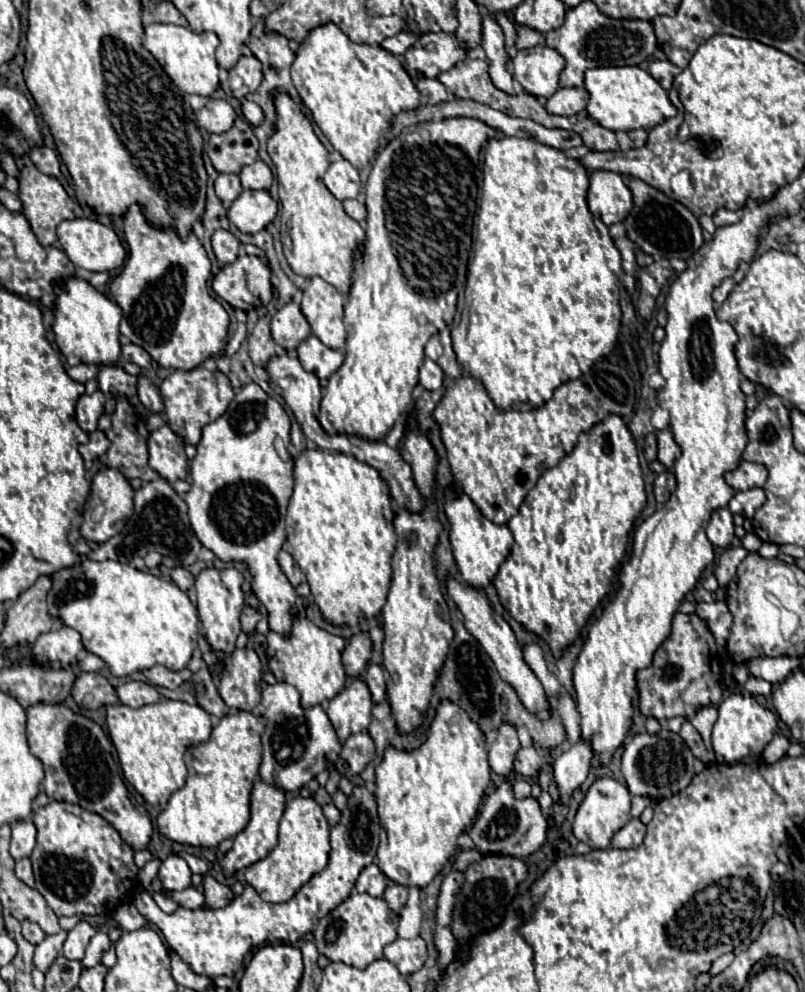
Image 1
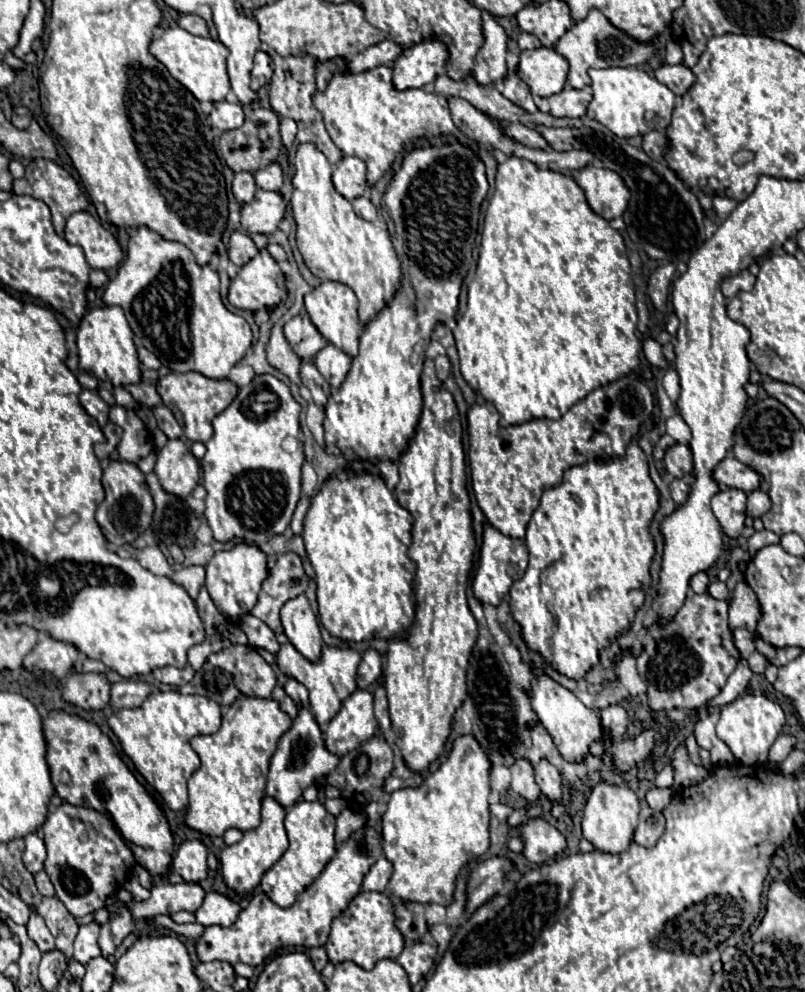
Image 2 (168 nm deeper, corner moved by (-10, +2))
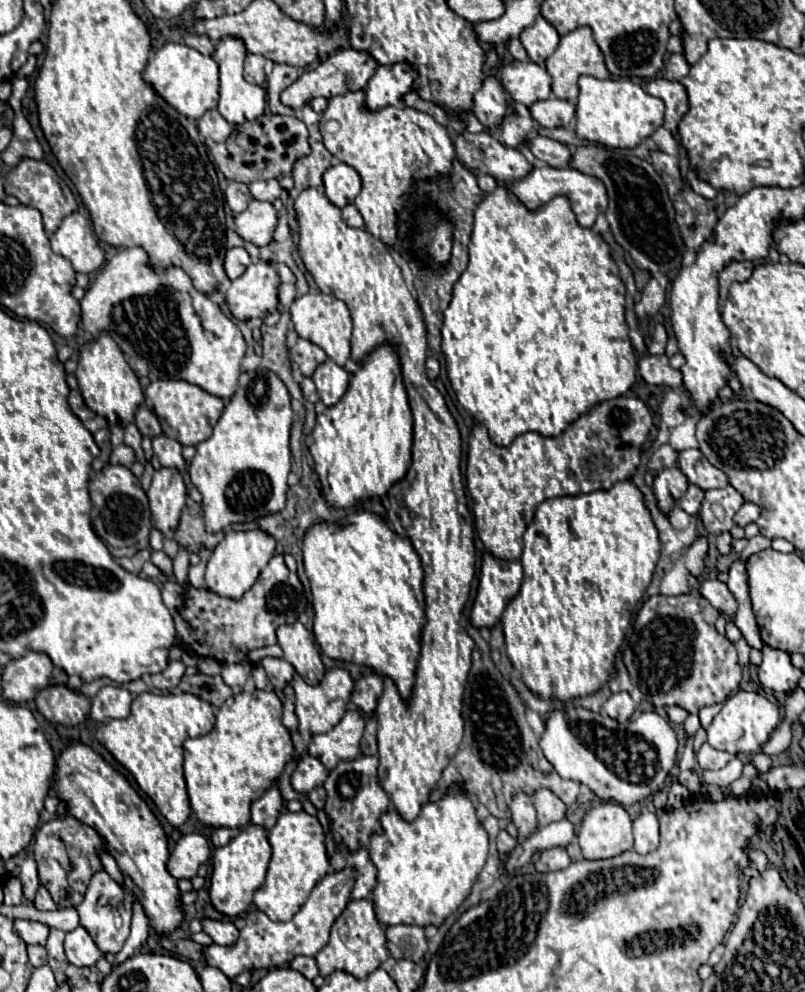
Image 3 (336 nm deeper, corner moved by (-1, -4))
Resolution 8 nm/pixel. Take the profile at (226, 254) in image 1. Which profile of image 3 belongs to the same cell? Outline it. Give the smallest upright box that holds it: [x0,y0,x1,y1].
[223,248,251,280]

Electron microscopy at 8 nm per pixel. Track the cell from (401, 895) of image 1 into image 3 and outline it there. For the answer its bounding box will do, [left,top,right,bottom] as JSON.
[387,926,427,962]

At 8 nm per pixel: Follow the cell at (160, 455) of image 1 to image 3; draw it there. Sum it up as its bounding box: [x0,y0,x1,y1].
[147,468,187,532]

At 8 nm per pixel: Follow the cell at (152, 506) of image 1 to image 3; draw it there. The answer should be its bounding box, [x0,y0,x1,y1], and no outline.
[124,423,146,464]

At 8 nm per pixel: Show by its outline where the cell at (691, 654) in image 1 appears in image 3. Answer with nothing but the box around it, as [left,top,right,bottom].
[623,594,741,712]

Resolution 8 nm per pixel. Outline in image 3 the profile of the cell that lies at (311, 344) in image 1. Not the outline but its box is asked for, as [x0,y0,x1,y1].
[313,360,349,406]

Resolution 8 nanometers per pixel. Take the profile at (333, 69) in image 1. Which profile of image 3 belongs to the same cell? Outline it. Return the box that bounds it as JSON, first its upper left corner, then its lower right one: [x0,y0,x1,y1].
[321,90,455,244]

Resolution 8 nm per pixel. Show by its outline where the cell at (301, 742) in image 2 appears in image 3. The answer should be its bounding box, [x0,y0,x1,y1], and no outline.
[251,782,283,830]

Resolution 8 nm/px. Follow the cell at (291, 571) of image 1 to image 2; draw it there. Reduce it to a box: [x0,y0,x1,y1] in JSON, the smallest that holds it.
[250,552,308,634]

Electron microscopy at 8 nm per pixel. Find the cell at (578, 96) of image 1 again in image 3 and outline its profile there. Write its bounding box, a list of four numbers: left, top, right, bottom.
[529,98,575,128]

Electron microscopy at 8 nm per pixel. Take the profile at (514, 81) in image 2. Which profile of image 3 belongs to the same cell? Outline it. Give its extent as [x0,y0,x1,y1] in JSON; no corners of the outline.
[499,110,535,148]

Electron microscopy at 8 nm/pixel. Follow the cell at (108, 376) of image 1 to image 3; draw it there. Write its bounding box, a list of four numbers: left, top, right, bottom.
[135,406,161,436]

